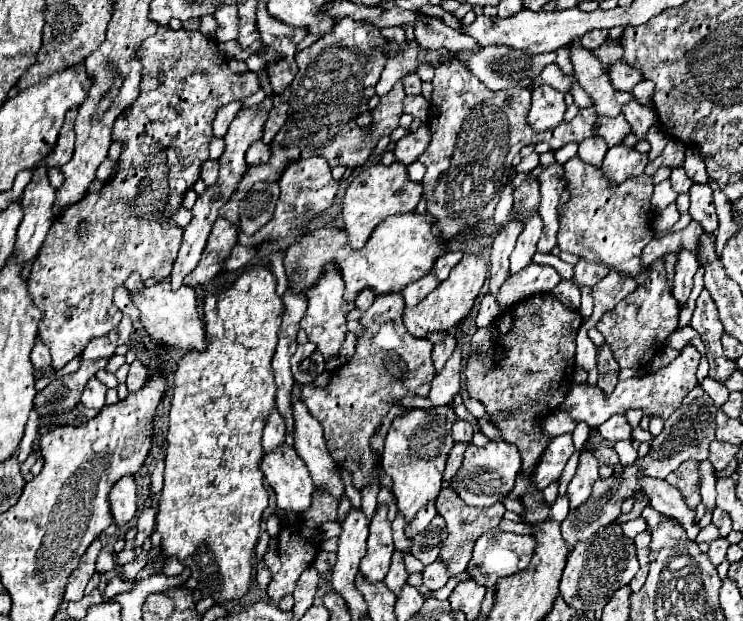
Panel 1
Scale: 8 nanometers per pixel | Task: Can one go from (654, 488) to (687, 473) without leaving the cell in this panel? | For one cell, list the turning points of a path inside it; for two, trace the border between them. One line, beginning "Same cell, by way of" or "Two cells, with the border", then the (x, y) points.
Two cells, with the border (666, 479), (672, 486), (678, 488), (686, 499), (688, 506), (696, 510)

